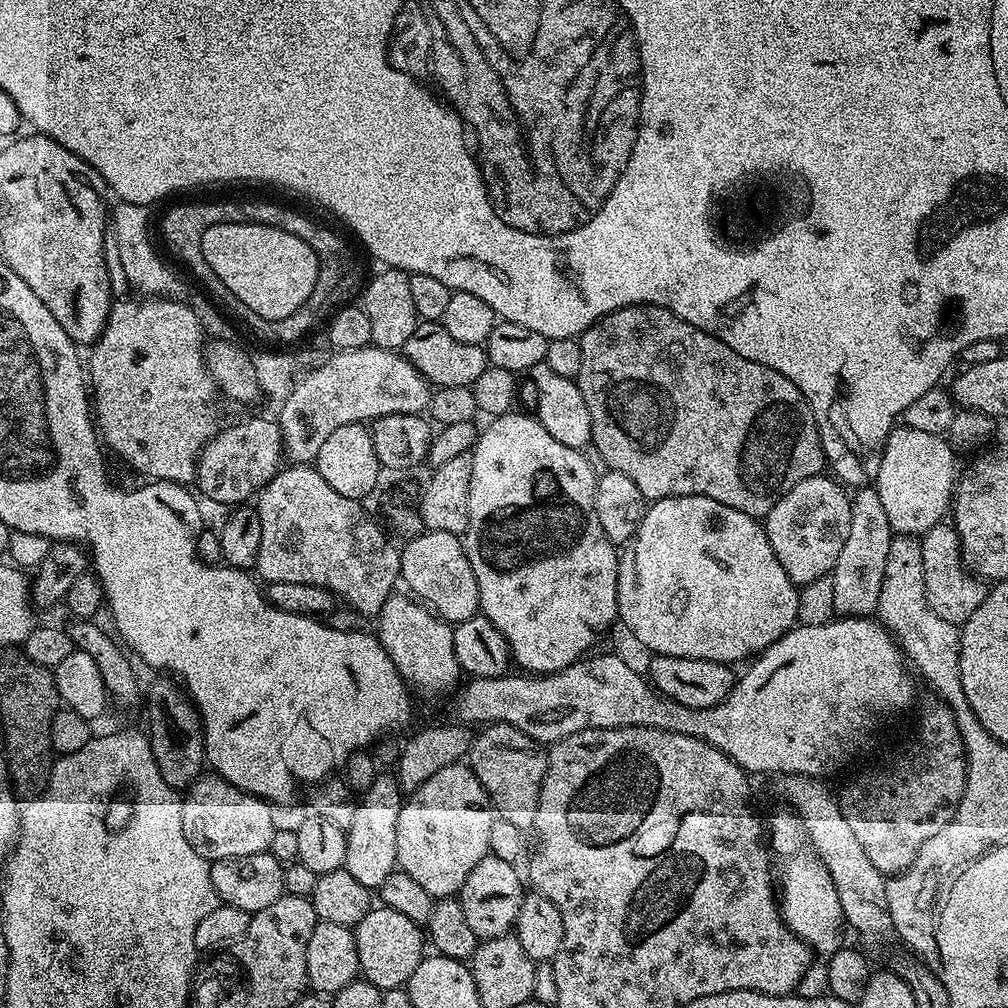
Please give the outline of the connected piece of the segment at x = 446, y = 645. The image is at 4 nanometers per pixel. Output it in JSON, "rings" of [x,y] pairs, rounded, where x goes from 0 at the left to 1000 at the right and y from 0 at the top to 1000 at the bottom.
{"rings":[[[391,589],[379,601],[375,612],[377,640],[383,649],[387,649],[387,657],[391,657],[395,669],[406,684],[414,688],[422,687],[425,690],[433,690],[436,687],[447,688],[458,675],[456,658],[450,649],[449,620],[437,614],[408,590],[400,590]]]}

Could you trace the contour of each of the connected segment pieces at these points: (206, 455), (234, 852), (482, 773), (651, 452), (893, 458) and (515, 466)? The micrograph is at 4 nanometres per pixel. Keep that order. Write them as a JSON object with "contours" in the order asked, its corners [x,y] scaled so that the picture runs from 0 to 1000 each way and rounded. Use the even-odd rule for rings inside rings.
{"contours":[[[[254,413],[251,417],[242,417],[227,425],[219,424],[198,447],[194,458],[193,483],[198,483],[199,493],[207,492],[214,500],[241,501],[274,473],[281,447],[281,435],[273,416]]],[[[213,768],[195,770],[182,787],[179,799],[185,835],[188,835],[197,849],[203,849],[207,855],[265,845],[276,824],[276,816],[270,811],[271,799],[265,794],[257,794],[249,786],[233,782]]],[[[486,718],[471,727],[462,754],[482,784],[491,809],[517,823],[527,822],[532,816],[534,792],[544,763],[541,743],[510,720]]],[[[626,302],[601,312],[583,324],[573,336],[577,347],[577,367],[570,378],[577,387],[577,395],[581,395],[581,407],[585,407],[586,443],[597,452],[606,467],[621,470],[621,474],[628,476],[633,486],[637,486],[640,497],[670,492],[699,492],[741,512],[757,514],[785,484],[792,482],[792,478],[818,467],[819,457],[810,426],[810,416],[792,383],[788,383],[784,375],[772,371],[772,367],[764,367],[764,363],[756,363],[756,359],[744,359],[744,355],[736,355],[732,347],[724,347],[720,339],[692,327],[692,323],[685,323],[685,319],[673,315],[665,308],[655,306],[652,302]]],[[[896,421],[882,429],[867,483],[888,529],[914,532],[938,515],[950,475],[945,448],[943,439],[932,431],[914,429]]],[[[508,407],[503,412],[493,413],[487,418],[485,425],[475,430],[472,443],[468,445],[468,469],[466,470],[466,518],[458,533],[462,554],[466,554],[466,562],[470,565],[470,573],[474,573],[474,589],[476,590],[476,607],[502,633],[504,644],[508,646],[509,656],[517,659],[524,669],[543,669],[553,667],[569,656],[576,654],[584,646],[583,642],[595,631],[598,623],[612,618],[613,604],[611,594],[615,584],[615,556],[611,553],[612,541],[601,534],[597,521],[593,518],[593,510],[589,510],[589,486],[591,473],[587,469],[582,451],[576,445],[558,442],[558,438],[550,438],[546,431],[536,422],[531,412],[515,413]]]]}

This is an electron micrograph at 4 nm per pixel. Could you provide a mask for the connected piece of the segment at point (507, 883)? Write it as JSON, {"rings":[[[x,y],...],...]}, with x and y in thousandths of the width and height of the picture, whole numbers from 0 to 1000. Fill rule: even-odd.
{"rings":[[[485,847],[478,851],[478,855],[474,855],[474,859],[470,859],[470,863],[466,863],[466,867],[462,867],[462,875],[458,875],[454,892],[473,934],[492,933],[509,924],[516,896],[522,888],[522,881],[516,878],[512,863],[512,857],[498,855],[498,851]]]}

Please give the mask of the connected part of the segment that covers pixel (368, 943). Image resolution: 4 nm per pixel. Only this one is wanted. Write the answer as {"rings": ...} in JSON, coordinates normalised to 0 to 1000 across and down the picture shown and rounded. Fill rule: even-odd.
{"rings":[[[370,899],[363,907],[363,911],[359,911],[359,915],[353,917],[351,924],[357,968],[367,973],[372,980],[380,982],[402,979],[407,966],[415,962],[415,954],[422,950],[423,929],[418,918],[407,915],[407,911],[403,911],[403,907],[395,907],[395,903]]]}

